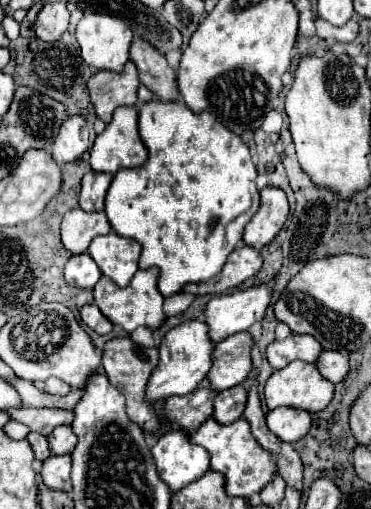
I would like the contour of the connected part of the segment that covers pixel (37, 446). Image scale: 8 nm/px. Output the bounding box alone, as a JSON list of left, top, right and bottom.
[27,432,51,460]

